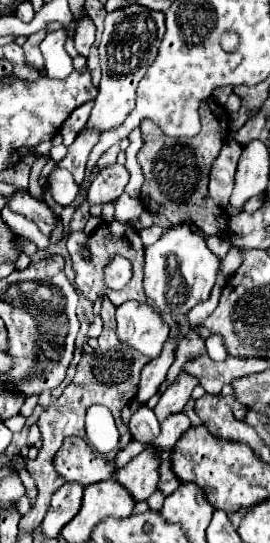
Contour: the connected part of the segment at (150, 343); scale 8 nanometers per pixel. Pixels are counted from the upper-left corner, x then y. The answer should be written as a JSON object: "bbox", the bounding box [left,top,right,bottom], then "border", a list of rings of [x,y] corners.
{"bbox":[117,301,169,359],"border":[[[125,301],[117,307],[117,337],[137,353],[155,359],[169,337],[169,325],[151,305]]]}

